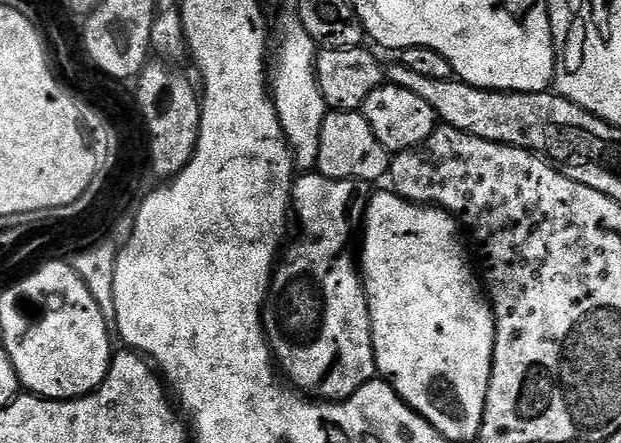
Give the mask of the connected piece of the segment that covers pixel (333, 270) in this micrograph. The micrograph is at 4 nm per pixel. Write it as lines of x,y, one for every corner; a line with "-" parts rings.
314,170
299,175
292,185
292,216
295,221
298,219
298,237
294,241
292,241
293,239
289,241
288,247
281,253
274,275
270,278
270,289
266,295
266,303
262,305
262,329
266,331
266,341
269,342
270,351
274,353
277,367
284,373
285,379
297,391
310,398
332,401
346,400
360,386
375,379
378,370
374,357
372,330
370,329
370,307
366,301
366,290
362,283
360,268
356,263
356,233
363,223
366,215
366,202
371,195
371,185
365,180
333,180
327,176
319,176

